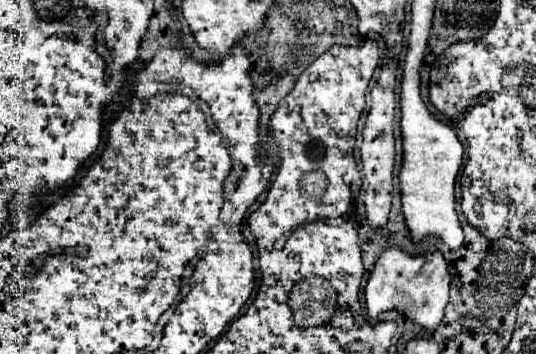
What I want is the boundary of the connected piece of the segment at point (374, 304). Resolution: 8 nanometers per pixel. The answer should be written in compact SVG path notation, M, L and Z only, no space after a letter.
M397 245L387 247L375 261L375 267L365 285L367 311L375 319L383 311L397 309L407 319L413 319L425 329L433 331L443 321L445 305L449 301L449 281L451 277L447 261L437 247L425 251L423 255L409 255Z

